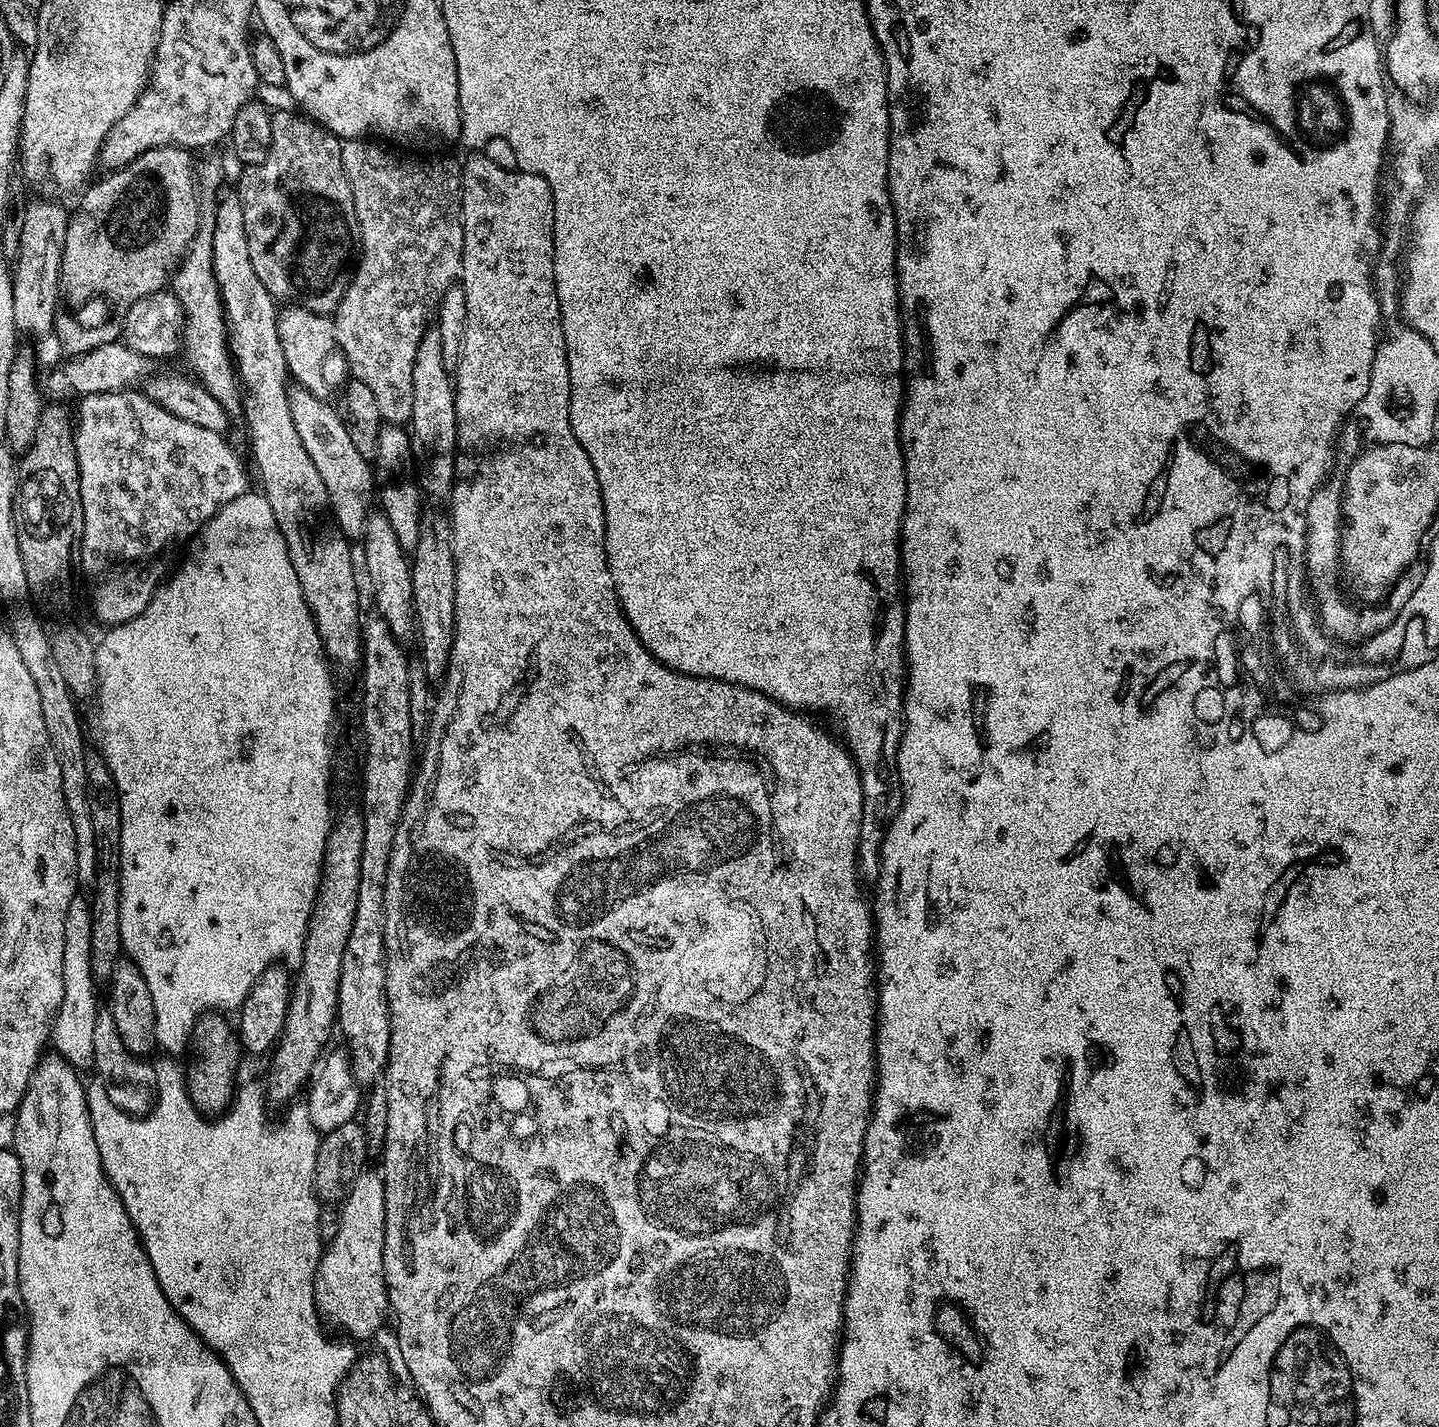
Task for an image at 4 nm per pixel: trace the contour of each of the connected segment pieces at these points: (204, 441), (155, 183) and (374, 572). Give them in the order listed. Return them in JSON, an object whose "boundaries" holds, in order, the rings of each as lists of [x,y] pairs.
{"boundaries":[[[[125,390],[123,392],[94,394],[83,397],[79,404],[80,413],[75,413],[74,416],[74,446],[80,467],[80,497],[82,498],[84,529],[80,539],[78,564],[83,575],[84,572],[88,575],[88,588],[92,591],[93,614],[104,623],[104,626],[115,626],[138,618],[142,614],[142,610],[146,610],[146,606],[150,606],[154,594],[160,589],[161,584],[167,581],[173,571],[185,545],[199,533],[208,521],[214,518],[218,509],[226,506],[226,502],[234,502],[234,498],[249,491],[250,484],[248,484],[248,472],[244,469],[239,454],[232,450],[223,435],[215,433],[213,430],[202,429],[201,426],[186,422],[183,418],[175,417],[170,410],[164,409],[139,391],[138,393],[136,390]]],[[[176,145],[162,146],[161,148],[151,148],[146,150],[130,162],[129,165],[122,166],[116,171],[109,171],[104,174],[100,181],[89,183],[83,189],[84,197],[80,200],[80,205],[68,217],[68,229],[66,230],[64,253],[61,260],[61,276],[60,276],[60,295],[59,307],[56,310],[54,337],[62,347],[68,351],[68,354],[79,354],[81,352],[89,352],[98,346],[106,346],[107,344],[115,344],[121,339],[122,325],[126,310],[130,310],[130,306],[134,302],[138,302],[142,298],[146,298],[152,292],[161,291],[171,281],[172,273],[180,266],[180,261],[188,255],[189,248],[192,247],[192,240],[196,233],[202,227],[200,221],[200,196],[198,191],[198,172],[192,168],[193,153],[186,148],[178,148]]],[[[372,514],[368,517],[368,525],[364,528],[362,537],[364,543],[364,564],[362,560],[362,572],[368,575],[368,584],[372,587],[372,596],[376,599],[376,604],[380,607],[379,615],[389,624],[396,639],[404,642],[407,641],[408,635],[414,632],[414,615],[412,612],[412,570],[410,567],[409,557],[398,546],[398,534],[390,526],[390,522],[383,514]]]]}

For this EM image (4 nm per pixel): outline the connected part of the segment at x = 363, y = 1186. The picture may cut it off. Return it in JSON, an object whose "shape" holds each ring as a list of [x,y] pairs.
{"shape":[[[379,1171],[361,1172],[338,1211],[338,1234],[334,1242],[323,1249],[316,1271],[316,1307],[329,1325],[332,1323],[345,1332],[345,1337],[353,1336],[348,1337],[353,1341],[371,1341],[385,1327],[384,1319],[390,1316],[388,1287],[384,1277],[386,1190],[383,1175]]]}

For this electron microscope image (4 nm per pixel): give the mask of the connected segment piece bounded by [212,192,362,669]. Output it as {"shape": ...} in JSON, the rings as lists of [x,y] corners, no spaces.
{"shape":[[[232,192],[221,198],[212,229],[212,261],[220,296],[224,302],[224,318],[228,322],[228,351],[232,353],[236,375],[242,385],[242,413],[244,412],[244,418],[248,422],[252,452],[256,455],[256,468],[260,471],[261,482],[264,483],[262,495],[270,502],[270,510],[274,510],[278,530],[290,554],[290,566],[294,566],[294,574],[298,574],[304,600],[316,619],[316,629],[325,656],[337,669],[359,669],[362,664],[362,615],[360,616],[360,588],[356,585],[358,564],[357,561],[356,564],[352,561],[349,537],[340,529],[332,513],[326,482],[322,482],[322,477],[314,467],[314,461],[310,454],[306,454],[306,446],[302,446],[302,438],[298,438],[294,418],[290,416],[290,375],[283,356],[282,342],[279,341],[278,304],[254,271],[249,243],[246,242],[245,219],[242,217],[242,206],[237,193]]]}

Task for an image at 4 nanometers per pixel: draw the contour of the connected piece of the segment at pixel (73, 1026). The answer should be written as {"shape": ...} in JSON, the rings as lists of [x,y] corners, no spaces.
{"shape":[[[92,917],[84,920],[84,956],[78,956],[78,950],[62,950],[62,1006],[58,1006],[56,1023],[52,1025],[50,1044],[64,1057],[67,1064],[77,1070],[91,1069],[94,1058],[94,1022],[98,1005],[96,1005],[96,988],[92,975]]]}

